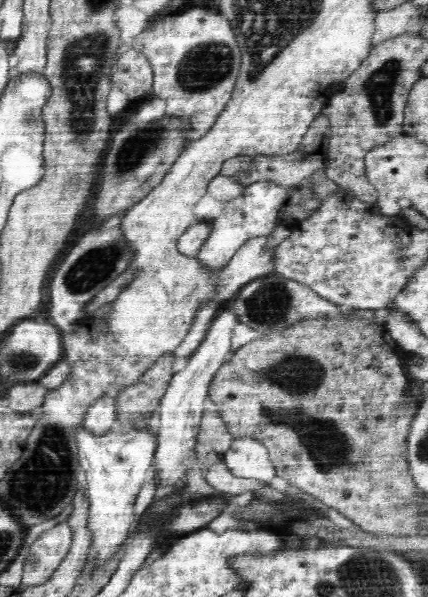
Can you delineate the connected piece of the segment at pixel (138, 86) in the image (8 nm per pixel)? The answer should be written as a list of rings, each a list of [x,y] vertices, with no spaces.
[[[130,49],[119,57],[112,83],[135,101],[145,95],[151,95],[153,78],[149,60],[139,51]]]

